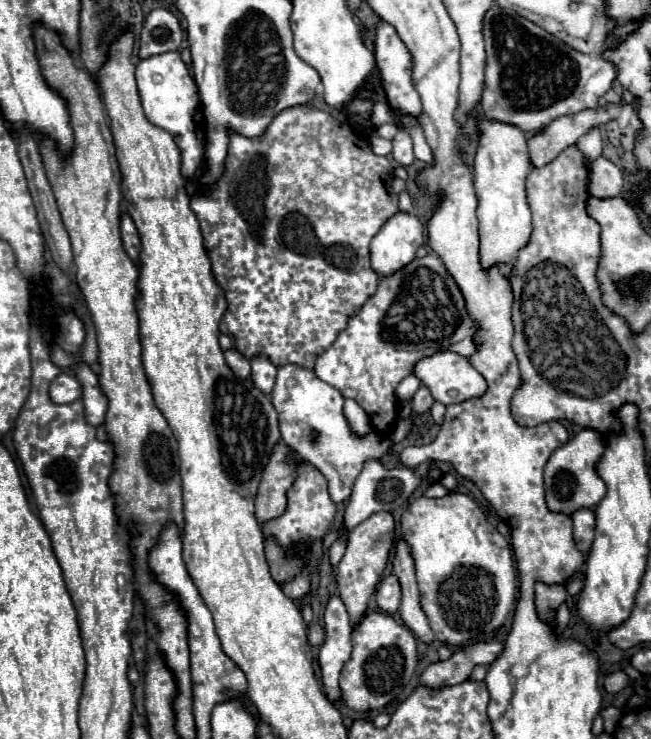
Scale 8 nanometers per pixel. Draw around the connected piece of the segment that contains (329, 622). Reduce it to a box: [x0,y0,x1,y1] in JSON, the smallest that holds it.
[319,597,351,701]

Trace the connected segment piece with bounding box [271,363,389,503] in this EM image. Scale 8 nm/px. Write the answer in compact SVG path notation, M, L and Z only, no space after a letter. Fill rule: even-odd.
M287 363L277 369L271 403L279 415L281 439L307 463L317 467L329 481L329 495L333 503L349 499L353 483L367 459L381 459L389 449L389 439L375 431L367 437L355 437L343 415L343 395L321 381L313 369Z

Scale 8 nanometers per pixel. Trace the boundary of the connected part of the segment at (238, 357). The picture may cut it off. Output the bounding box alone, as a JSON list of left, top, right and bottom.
[225,349,251,379]

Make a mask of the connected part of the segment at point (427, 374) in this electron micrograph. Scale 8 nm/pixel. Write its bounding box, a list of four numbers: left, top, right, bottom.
[415,351,487,405]

